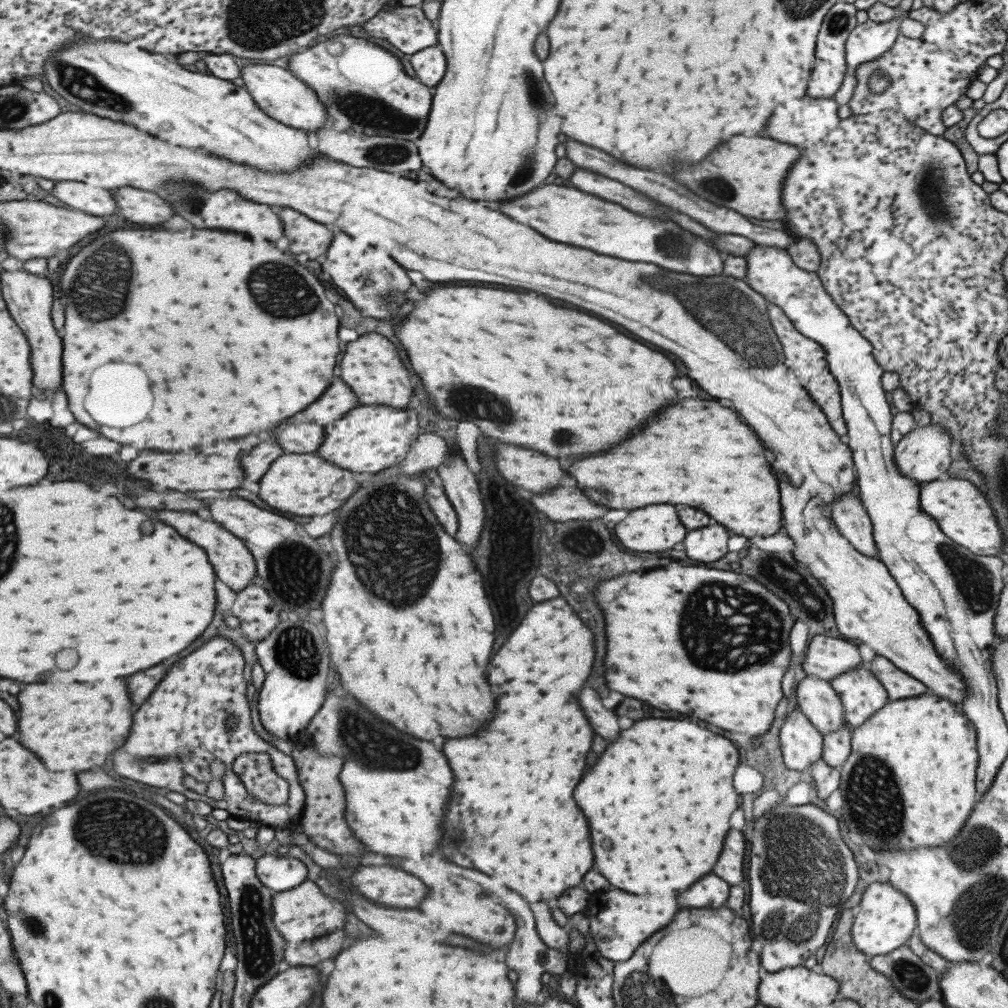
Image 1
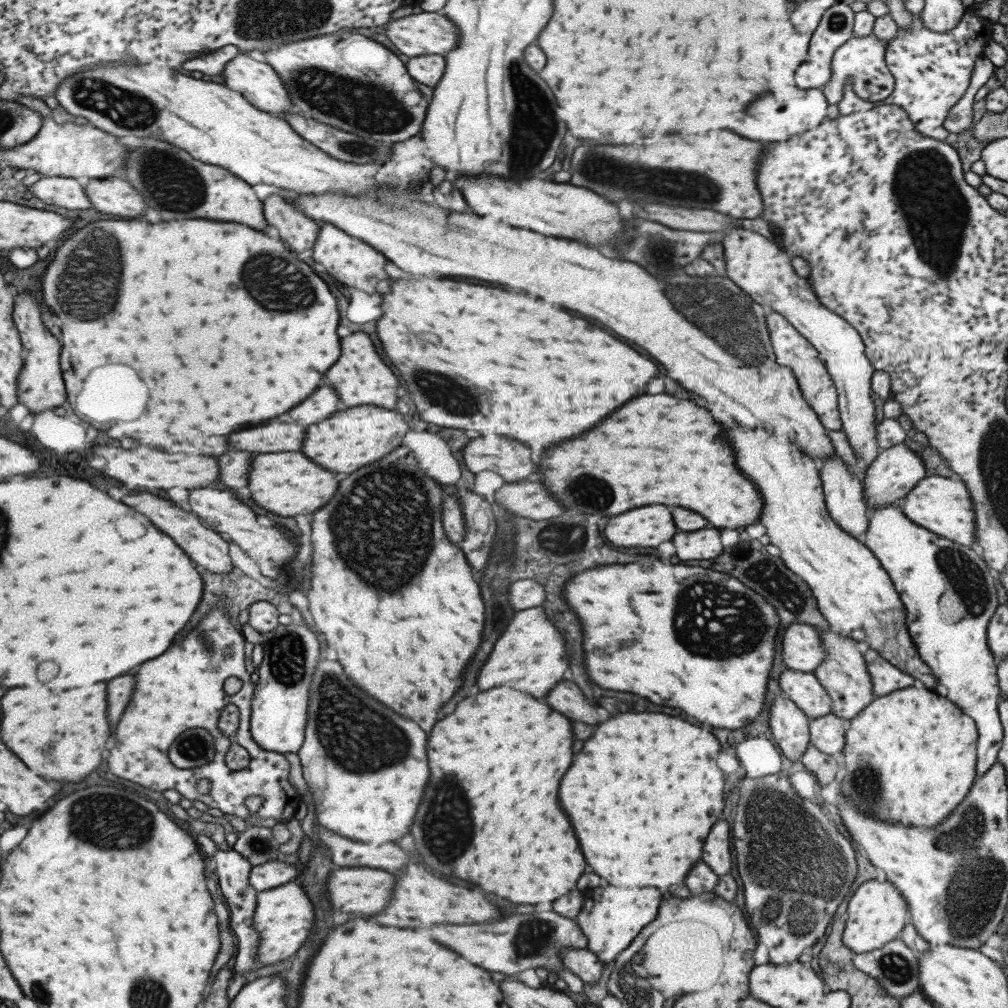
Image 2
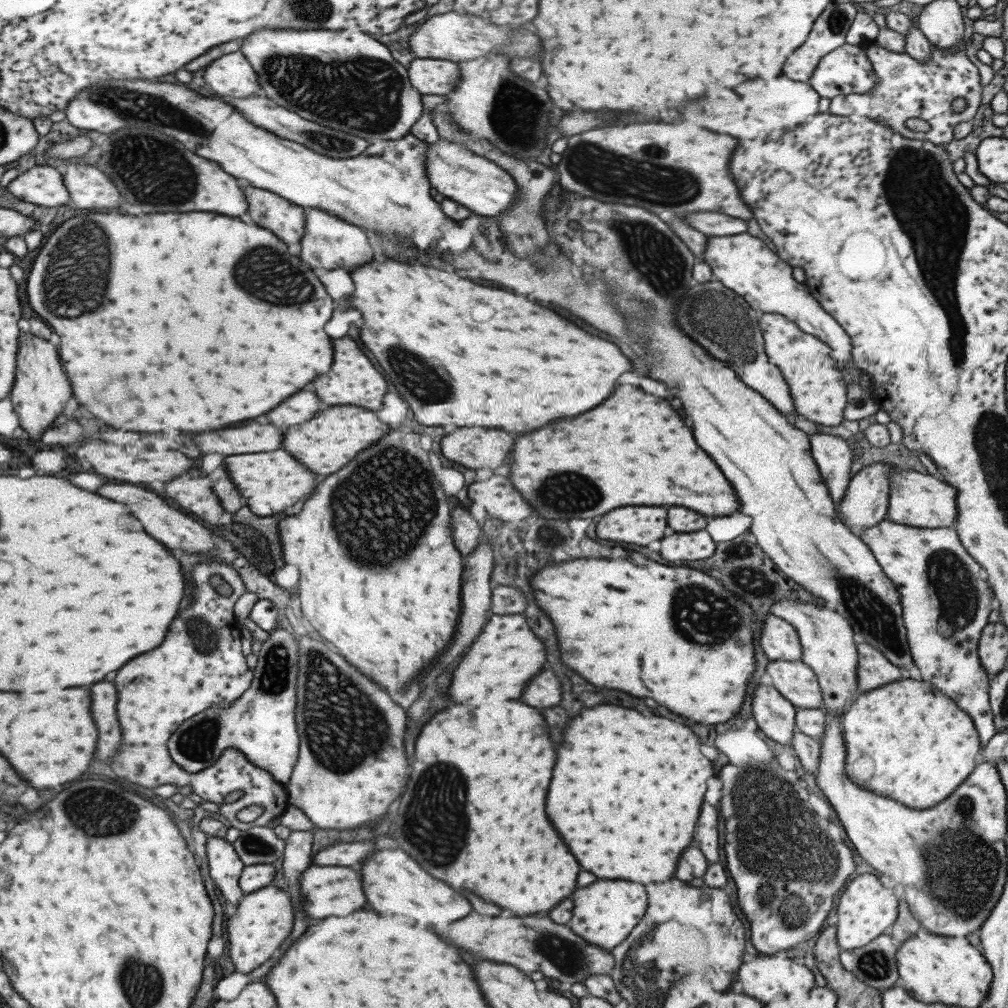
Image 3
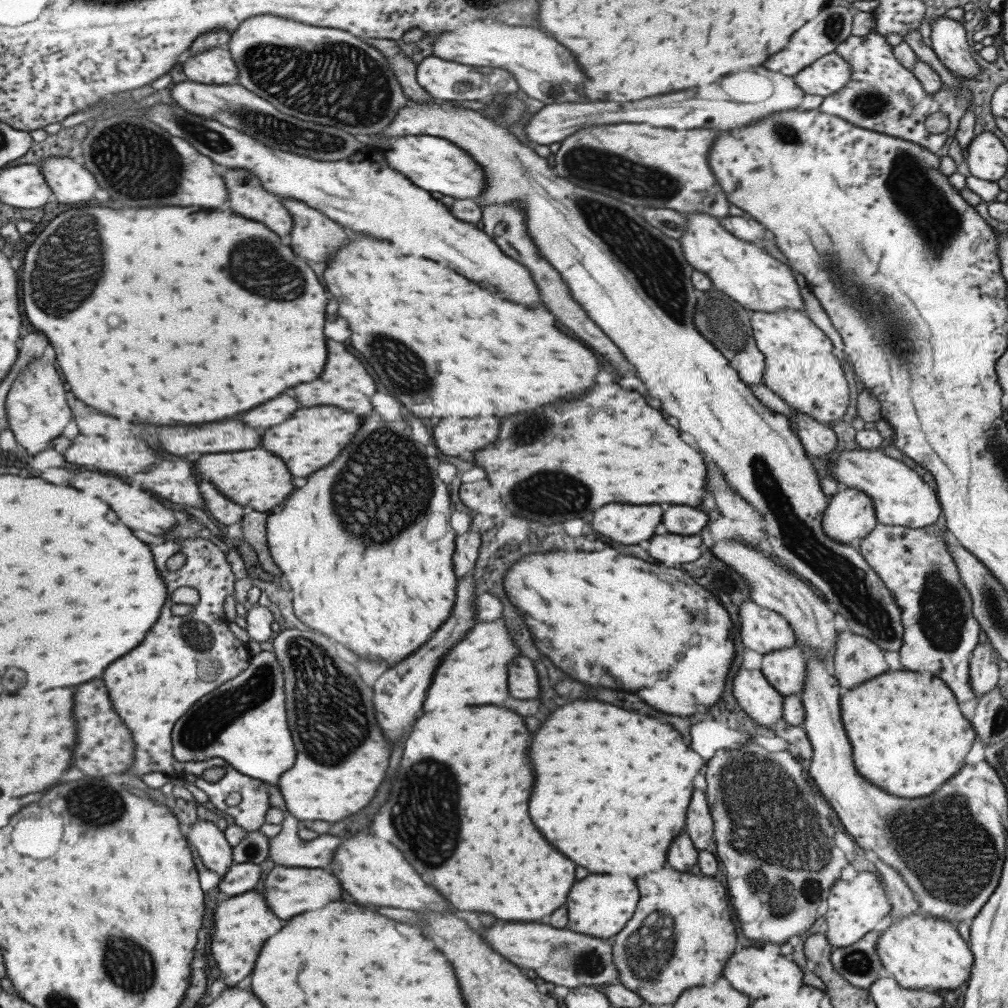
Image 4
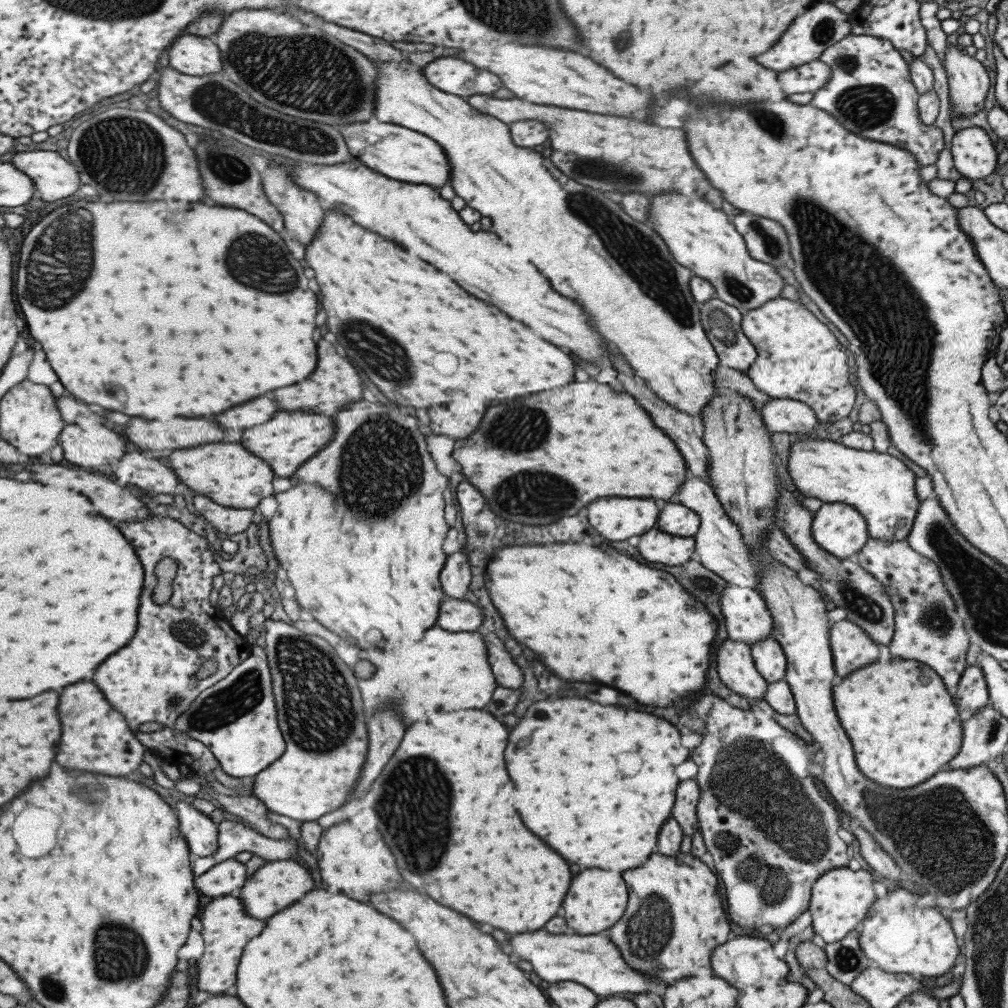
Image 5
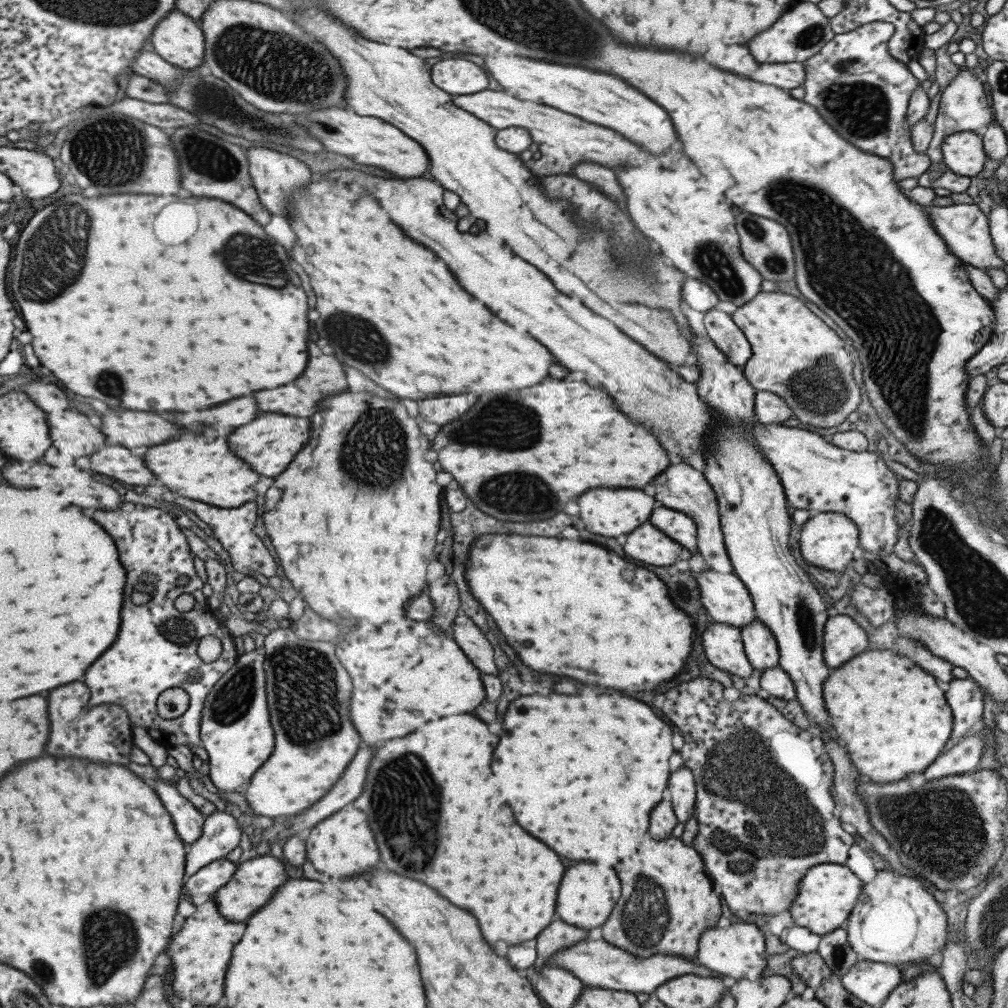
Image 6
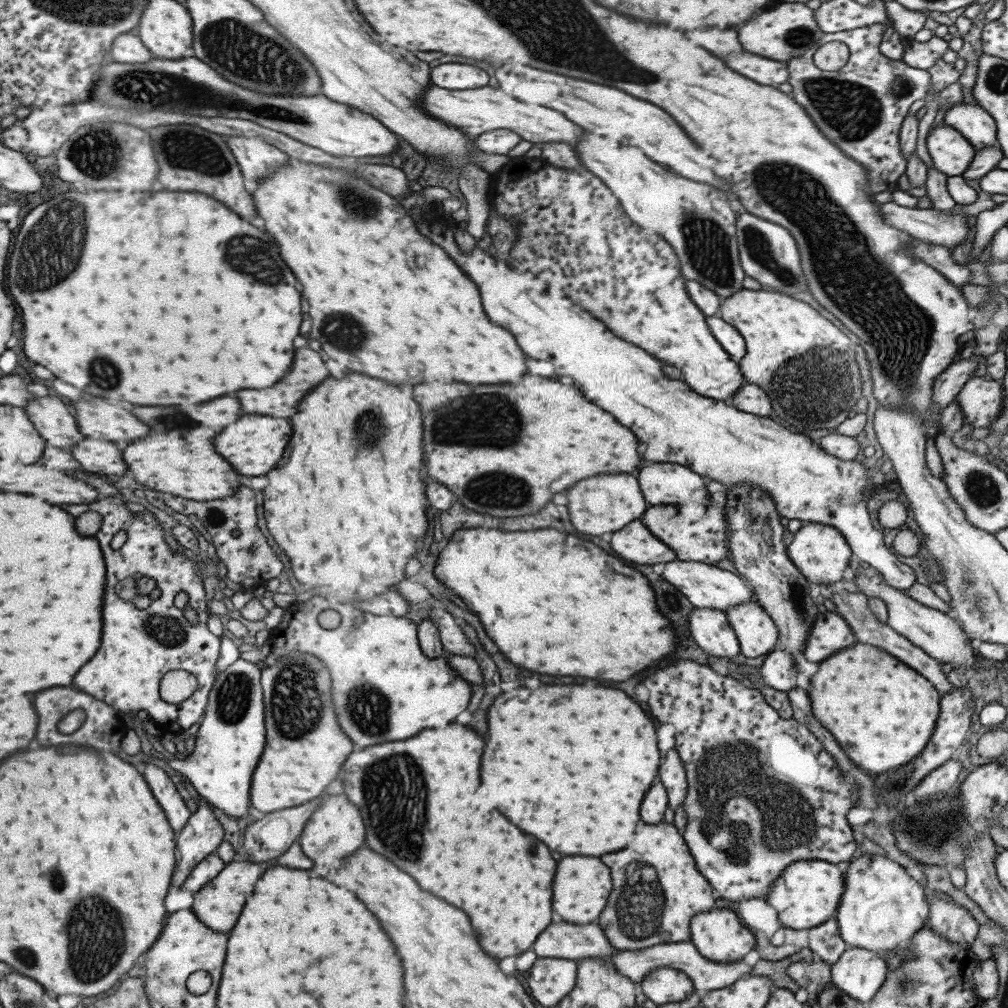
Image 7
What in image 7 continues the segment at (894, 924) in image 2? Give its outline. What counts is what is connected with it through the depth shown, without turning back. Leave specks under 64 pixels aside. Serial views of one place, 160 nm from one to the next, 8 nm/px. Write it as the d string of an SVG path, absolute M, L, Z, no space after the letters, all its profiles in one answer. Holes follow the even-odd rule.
M797 860L785 867L777 880L772 882L764 901L777 912L783 928L810 929L833 918L844 890L844 872L836 864L823 860Z

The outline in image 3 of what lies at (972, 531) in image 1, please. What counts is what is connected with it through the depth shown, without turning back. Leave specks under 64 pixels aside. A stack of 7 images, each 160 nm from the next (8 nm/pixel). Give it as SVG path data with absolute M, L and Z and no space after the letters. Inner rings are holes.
M897 469L888 476L889 496L886 519L908 527L947 528L957 522L956 490L938 475Z

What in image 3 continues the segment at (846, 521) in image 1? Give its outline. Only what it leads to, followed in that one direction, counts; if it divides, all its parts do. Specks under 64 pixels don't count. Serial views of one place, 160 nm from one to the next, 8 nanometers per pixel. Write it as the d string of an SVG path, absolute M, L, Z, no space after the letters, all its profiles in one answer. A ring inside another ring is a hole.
M829 429L809 435L808 440L811 458L815 461L820 477L827 486L829 496L834 504L838 505L851 478L850 446L838 435L833 435Z

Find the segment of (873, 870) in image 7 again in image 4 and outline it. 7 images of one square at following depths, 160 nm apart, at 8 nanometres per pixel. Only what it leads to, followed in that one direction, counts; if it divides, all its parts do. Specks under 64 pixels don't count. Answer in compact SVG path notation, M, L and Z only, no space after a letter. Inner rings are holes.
M918 912L892 921L887 919L879 926L878 930L879 934L874 951L880 960L880 964L882 964L882 968L887 972L887 975L897 981L897 984L900 984L903 988L925 989L940 995L948 992L948 990L956 992L963 990L963 986L966 985L966 980L969 978L973 955L966 941L960 937L960 934L949 921L935 919Z

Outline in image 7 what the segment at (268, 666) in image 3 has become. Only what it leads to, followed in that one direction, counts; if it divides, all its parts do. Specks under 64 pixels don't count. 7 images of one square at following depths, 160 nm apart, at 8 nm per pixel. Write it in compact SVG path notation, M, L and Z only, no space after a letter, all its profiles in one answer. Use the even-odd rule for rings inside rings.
M238 657L219 672L208 692L204 713L196 730L195 746L184 759L173 758L167 765L186 779L207 803L229 818L247 815L249 788L253 769L265 748L263 726L262 667Z

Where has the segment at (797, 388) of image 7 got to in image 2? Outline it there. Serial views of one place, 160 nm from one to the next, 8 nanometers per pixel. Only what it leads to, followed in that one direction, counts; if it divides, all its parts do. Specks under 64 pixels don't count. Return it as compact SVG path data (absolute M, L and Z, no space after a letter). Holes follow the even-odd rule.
M767 310L764 316L770 344L773 347L774 358L777 364L791 370L798 389L805 402L813 409L820 420L821 426L827 430L840 430L840 418L836 403L836 388L825 369L824 362L818 359L817 351L805 340L780 314Z

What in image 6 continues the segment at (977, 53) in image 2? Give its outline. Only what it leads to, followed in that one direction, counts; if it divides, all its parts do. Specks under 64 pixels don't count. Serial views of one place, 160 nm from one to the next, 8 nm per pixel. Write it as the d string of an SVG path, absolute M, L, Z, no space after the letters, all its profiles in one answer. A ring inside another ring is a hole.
M868 22L851 32L835 34L832 40L825 43L807 60L800 62L804 65L805 76L803 100L816 108L817 114L849 144L856 146L863 152L880 156L892 164L894 180L915 178L927 170L930 160L924 152L913 150L909 126L905 122L908 97L918 88L919 81L909 73L907 65L895 60L887 54L887 41L893 35L894 26L888 22Z

